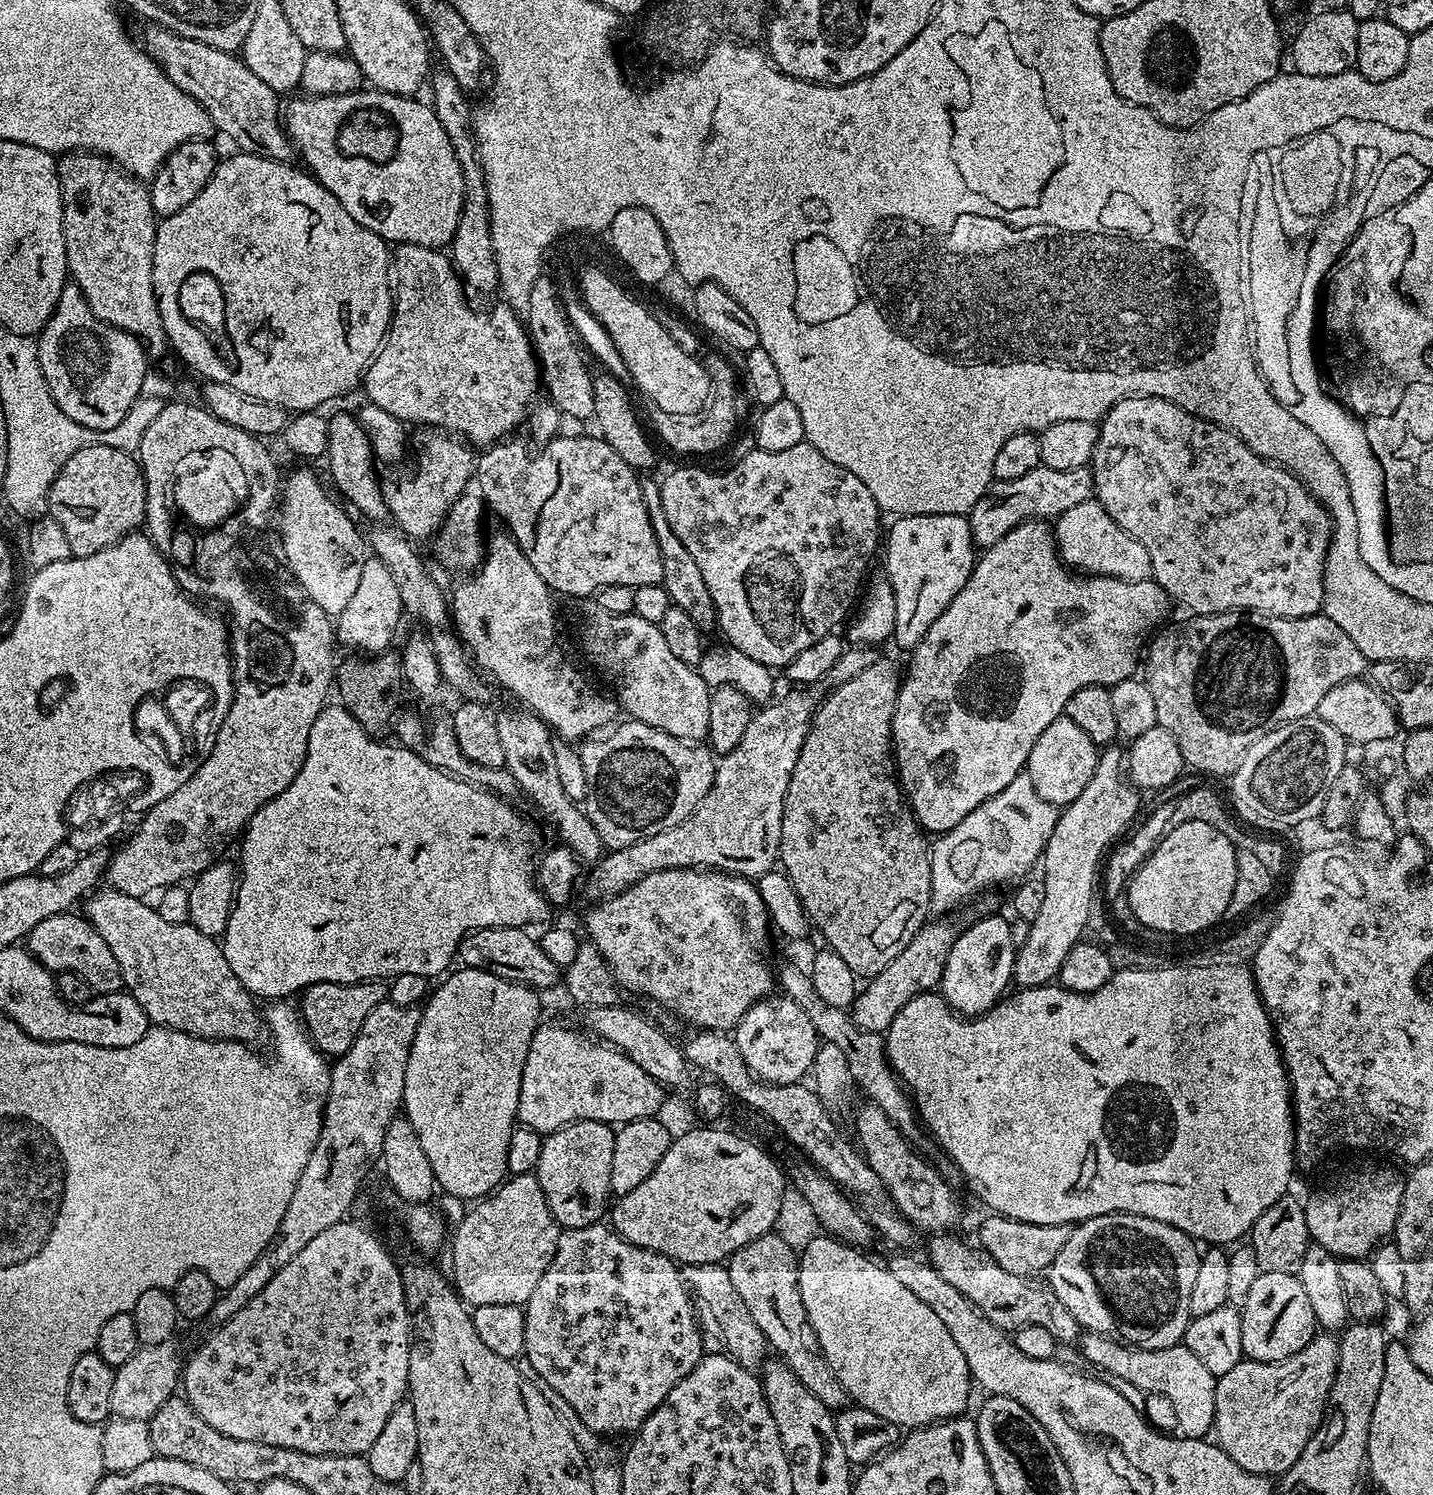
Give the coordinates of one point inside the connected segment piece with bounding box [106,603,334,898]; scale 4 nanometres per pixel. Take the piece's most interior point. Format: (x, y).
(261, 745)

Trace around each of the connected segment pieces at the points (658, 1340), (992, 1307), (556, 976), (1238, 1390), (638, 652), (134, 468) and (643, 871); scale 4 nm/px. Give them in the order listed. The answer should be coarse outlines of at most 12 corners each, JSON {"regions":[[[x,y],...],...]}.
{"regions":[[[561,1231],[523,1355],[599,1434],[706,1352],[676,1261]],[[948,1235],[926,1259],[991,1324],[1042,1326],[1057,1342],[1082,1329],[1047,1283],[1010,1274]],[[480,928],[458,960],[533,990],[561,983],[524,928]],[[1331,1335],[1216,1381],[1215,1443],[1288,1472],[1326,1420]],[[592,610],[580,644],[627,715],[700,742],[710,687],[659,624]],[[87,444],[48,491],[73,557],[145,523],[133,453]],[[820,702],[753,713],[678,826],[609,851],[590,902],[646,874],[773,871],[794,766]]]}

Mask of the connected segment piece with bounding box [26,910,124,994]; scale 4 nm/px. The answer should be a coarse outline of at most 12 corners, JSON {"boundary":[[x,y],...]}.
{"boundary":[[83,915],[38,922],[26,947],[93,993],[124,988],[118,958]]}

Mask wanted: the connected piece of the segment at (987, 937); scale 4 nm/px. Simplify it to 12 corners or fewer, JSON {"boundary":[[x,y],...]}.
{"boundary":[[1000,916],[957,935],[938,985],[961,1017],[999,1004],[1017,946]]}

